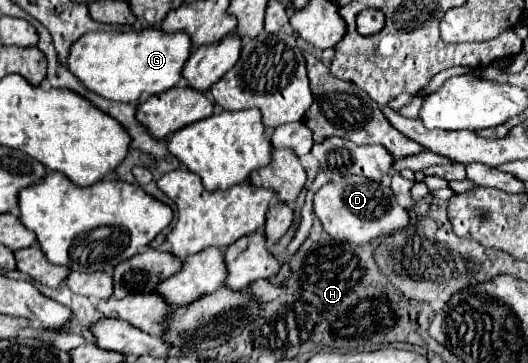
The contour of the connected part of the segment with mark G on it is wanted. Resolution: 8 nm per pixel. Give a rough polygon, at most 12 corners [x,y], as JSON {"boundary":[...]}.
{"boundary":[[91,31],[69,71],[93,93],[139,103],[181,81],[185,33]]}

